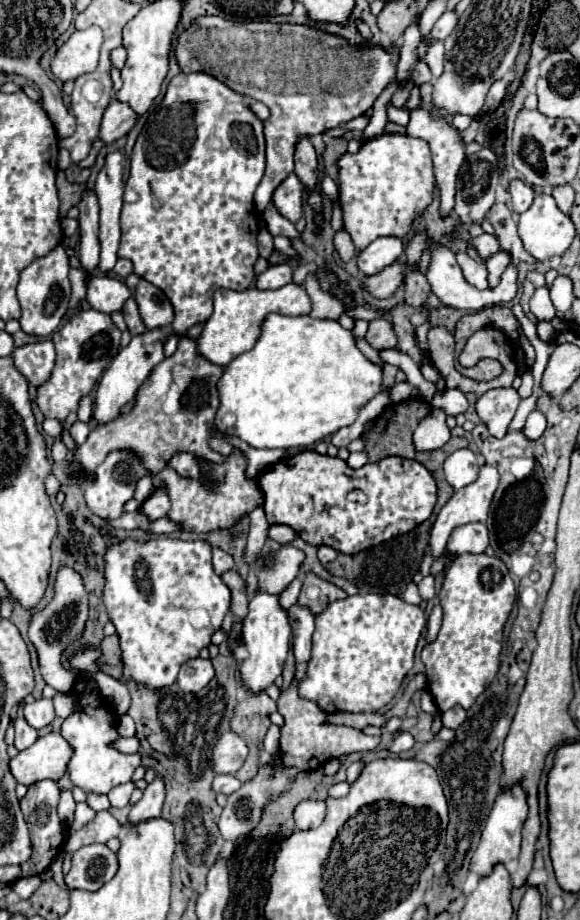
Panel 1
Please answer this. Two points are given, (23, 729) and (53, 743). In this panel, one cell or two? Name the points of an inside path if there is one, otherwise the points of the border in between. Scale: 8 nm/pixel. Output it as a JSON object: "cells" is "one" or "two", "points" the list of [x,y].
{"cells":"two","points":[[19,752],[23,751],[24,749],[27,749],[28,747],[31,747],[38,740],[39,737]]}

